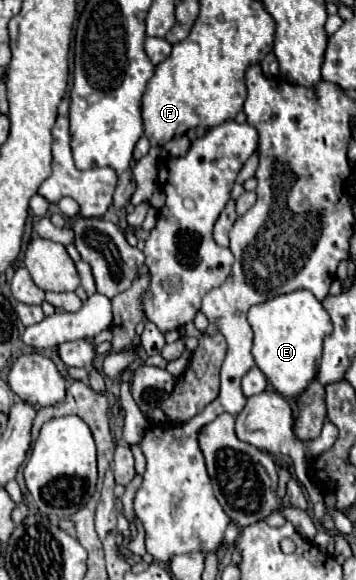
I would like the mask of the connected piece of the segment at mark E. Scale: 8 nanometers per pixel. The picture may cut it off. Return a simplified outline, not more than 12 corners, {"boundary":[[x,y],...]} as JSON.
{"boundary":[[308,290],[248,310],[252,356],[284,398],[316,378],[332,320]]}

